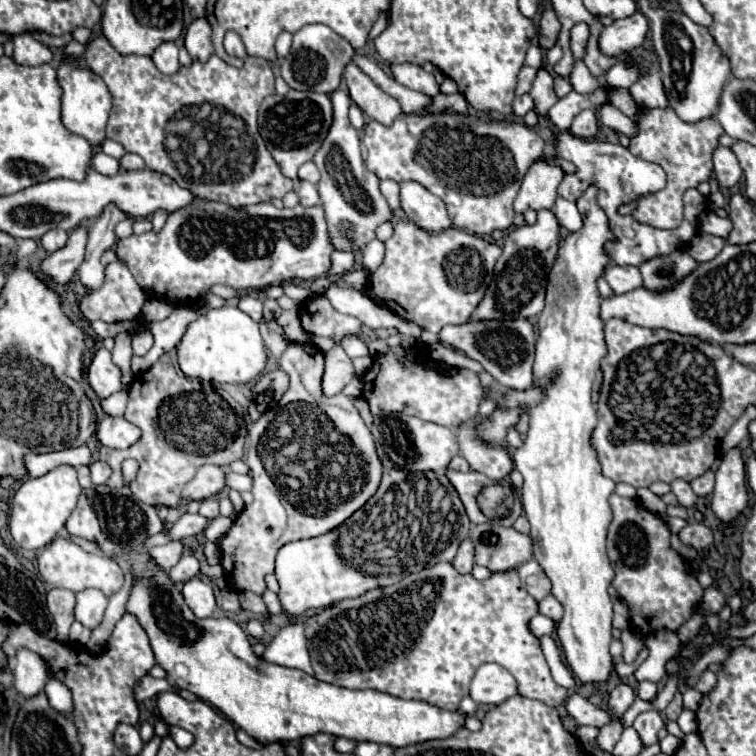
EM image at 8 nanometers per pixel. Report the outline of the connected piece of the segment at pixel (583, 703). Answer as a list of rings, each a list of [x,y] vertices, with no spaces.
[[[577,692],[571,694],[565,702],[565,708],[567,708],[567,714],[569,718],[573,718],[577,724],[585,724],[585,726],[595,726],[595,728],[601,728],[603,724],[607,724],[609,716],[605,710],[593,706],[587,698],[579,696]]]

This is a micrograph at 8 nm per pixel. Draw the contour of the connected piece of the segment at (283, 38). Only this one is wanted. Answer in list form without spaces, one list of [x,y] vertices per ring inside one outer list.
[[[282,32],[276,40],[275,50],[279,58],[285,58],[291,52],[293,35],[289,32]]]

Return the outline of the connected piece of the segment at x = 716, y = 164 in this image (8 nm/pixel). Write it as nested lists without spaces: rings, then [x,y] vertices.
[[[717,146],[715,152],[713,152],[713,172],[717,176],[719,186],[725,188],[725,190],[733,188],[743,174],[735,154],[725,146]]]

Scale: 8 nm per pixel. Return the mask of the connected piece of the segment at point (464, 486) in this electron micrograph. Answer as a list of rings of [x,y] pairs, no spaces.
[[[447,470],[447,478],[453,482],[455,490],[459,492],[459,498],[467,510],[467,516],[471,518],[471,522],[487,522],[489,518],[479,510],[477,504],[477,494],[481,492],[483,486],[487,486],[483,474],[479,472],[455,472],[455,470]]]

